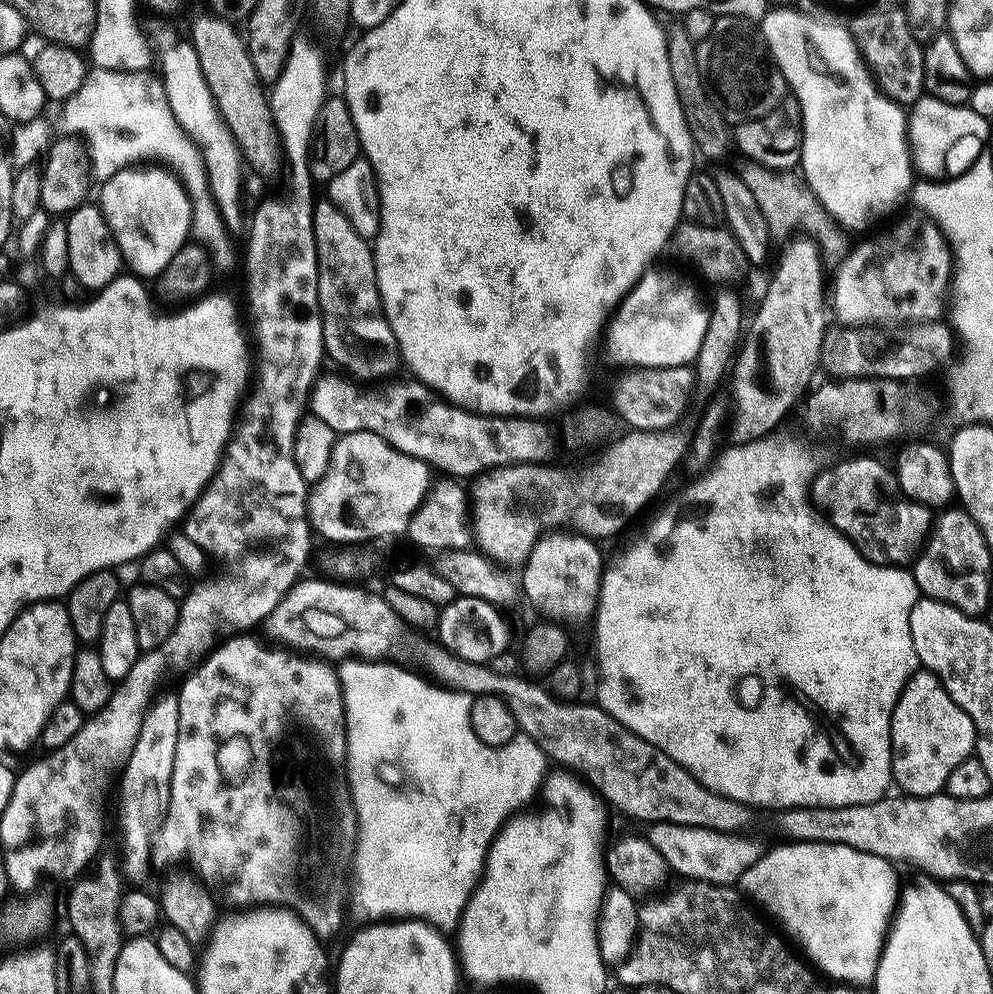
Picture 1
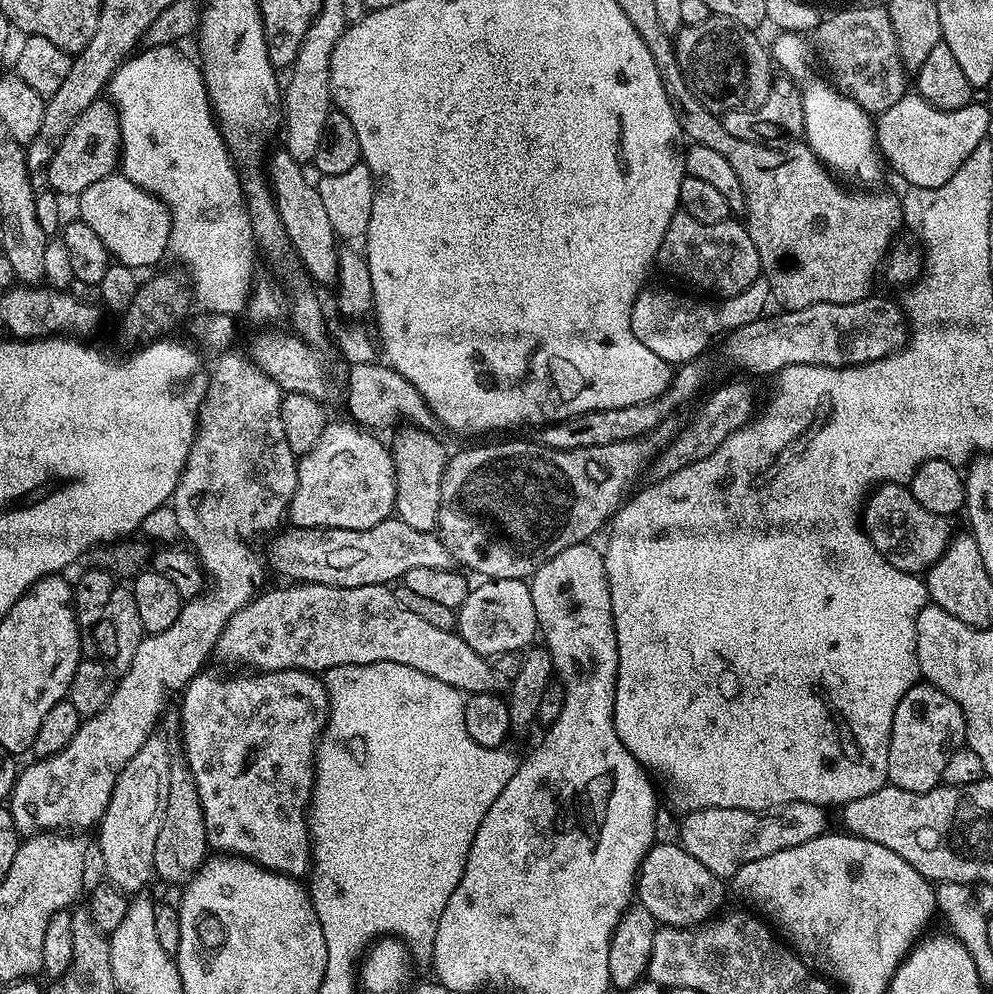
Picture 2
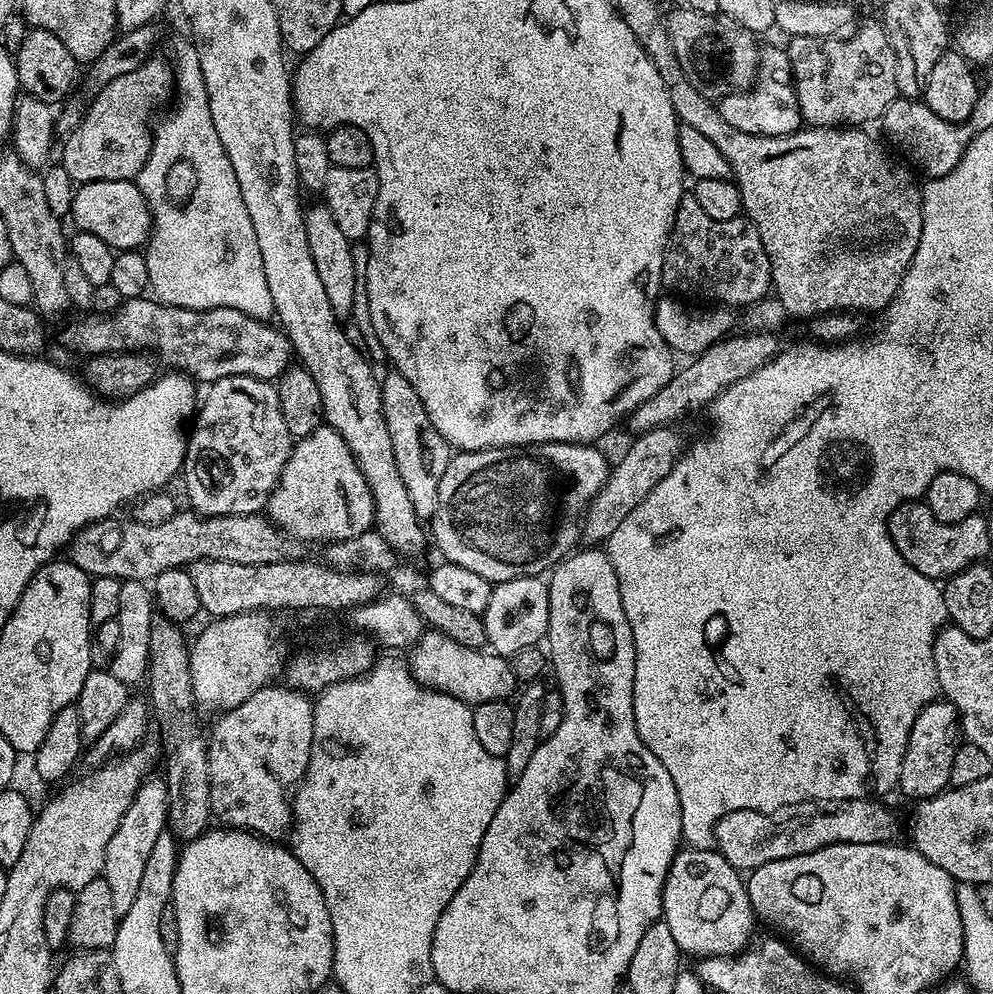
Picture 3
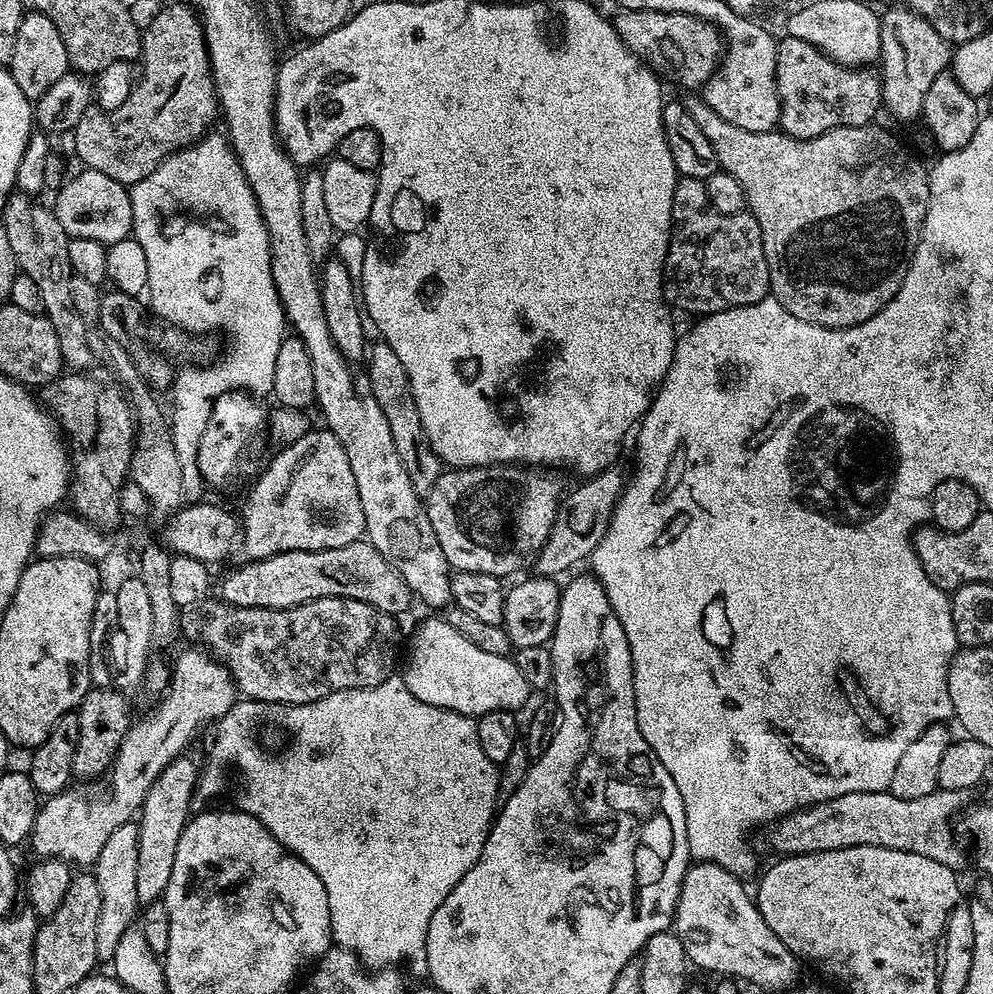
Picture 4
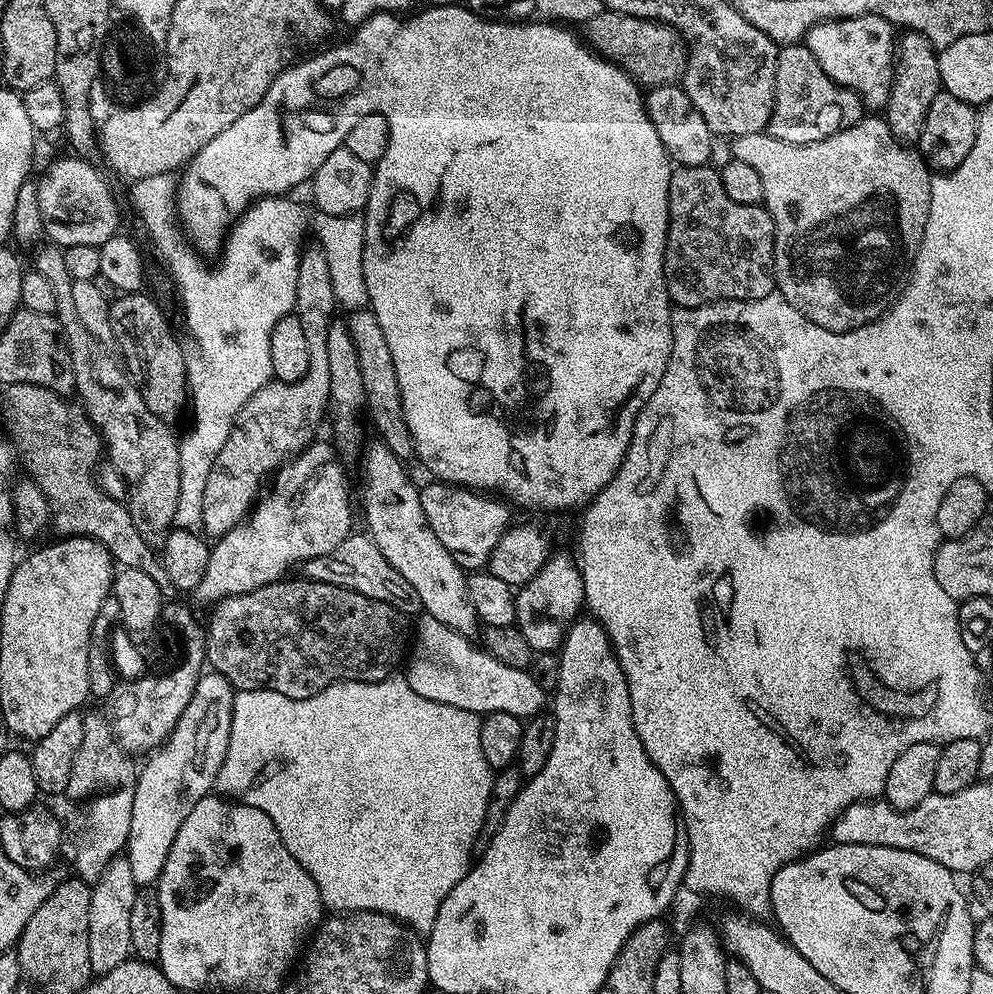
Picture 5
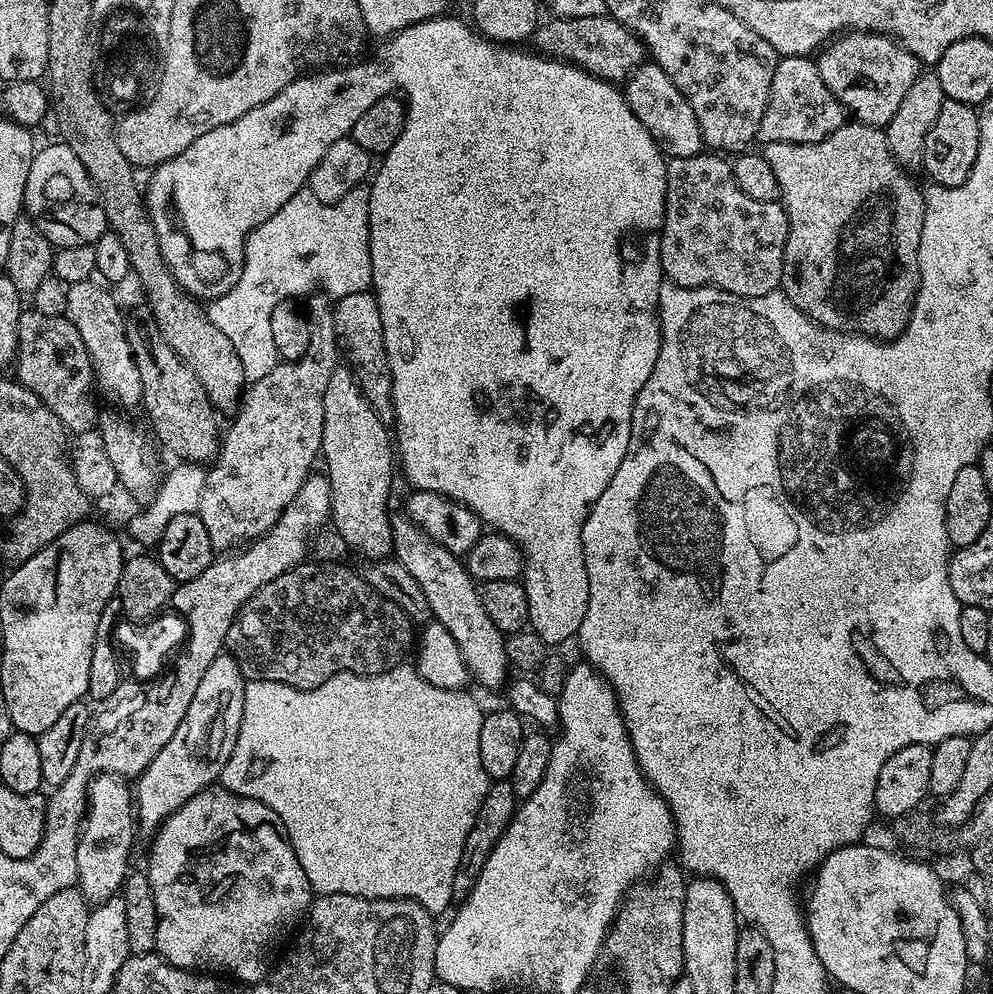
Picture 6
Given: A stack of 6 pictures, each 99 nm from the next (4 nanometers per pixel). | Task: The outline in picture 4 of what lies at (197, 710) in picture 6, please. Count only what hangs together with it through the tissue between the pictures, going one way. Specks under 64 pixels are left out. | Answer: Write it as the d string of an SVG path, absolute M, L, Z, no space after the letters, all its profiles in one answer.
M188 754L179 756L173 764L166 766L166 770L162 770L162 774L158 774L154 786L150 786L146 794L144 807L138 813L138 898L144 906L163 897L170 882L170 874L174 871L174 853L178 850L178 838L182 838L182 830L188 824L193 811L192 800L196 796L198 764L196 768L190 757Z

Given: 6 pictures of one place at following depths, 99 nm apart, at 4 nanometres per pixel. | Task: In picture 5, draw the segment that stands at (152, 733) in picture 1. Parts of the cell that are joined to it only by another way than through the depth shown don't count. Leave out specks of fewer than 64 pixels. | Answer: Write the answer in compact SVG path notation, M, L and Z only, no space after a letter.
M127 855L116 856L102 870L102 878L91 885L90 898L90 930L88 945L90 946L90 966L93 973L103 974L114 970L122 961L129 959L132 952L130 942L130 906L134 906L134 898L138 895L138 886L134 882L134 874L130 871Z

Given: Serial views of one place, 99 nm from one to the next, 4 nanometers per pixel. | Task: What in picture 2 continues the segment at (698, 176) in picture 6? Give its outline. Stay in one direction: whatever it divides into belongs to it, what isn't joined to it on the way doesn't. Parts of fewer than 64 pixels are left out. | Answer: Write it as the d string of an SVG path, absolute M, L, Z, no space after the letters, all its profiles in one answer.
M677 210L670 226L666 230L666 238L662 238L662 246L658 257L659 267L664 267L672 276L677 276L684 284L697 288L700 292L713 292L716 298L731 298L741 296L752 287L753 282L761 279L758 246L754 246L754 238L749 234L743 223L735 224L735 219L729 218L717 224L698 222L698 218L690 218L690 214Z

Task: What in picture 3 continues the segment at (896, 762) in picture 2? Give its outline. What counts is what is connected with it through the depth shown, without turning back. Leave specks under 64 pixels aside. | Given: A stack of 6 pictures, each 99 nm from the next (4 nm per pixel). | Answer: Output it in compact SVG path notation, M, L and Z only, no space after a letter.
M937 698L928 704L916 718L906 742L906 754L900 767L899 791L913 796L913 801L927 800L949 787L950 766L954 766L954 754L961 743L960 715L948 700Z

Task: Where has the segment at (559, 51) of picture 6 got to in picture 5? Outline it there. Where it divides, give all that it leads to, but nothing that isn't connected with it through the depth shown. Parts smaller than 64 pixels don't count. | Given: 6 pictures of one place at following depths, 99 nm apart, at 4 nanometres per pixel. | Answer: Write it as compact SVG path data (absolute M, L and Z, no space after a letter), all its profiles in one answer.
M603 10L584 22L582 30L583 39L597 56L603 56L611 64L617 64L641 86L674 84L683 77L688 50L684 39L668 24Z

